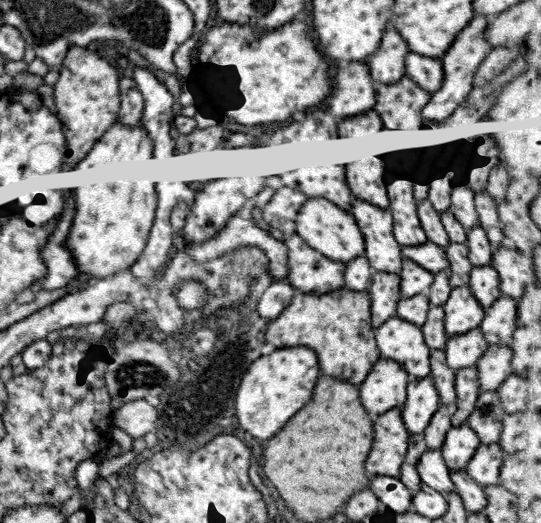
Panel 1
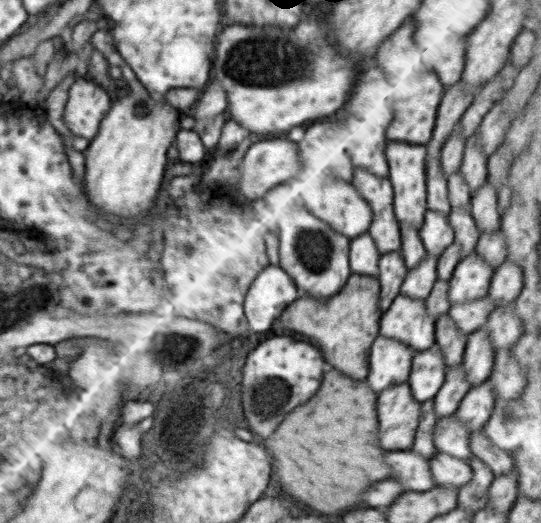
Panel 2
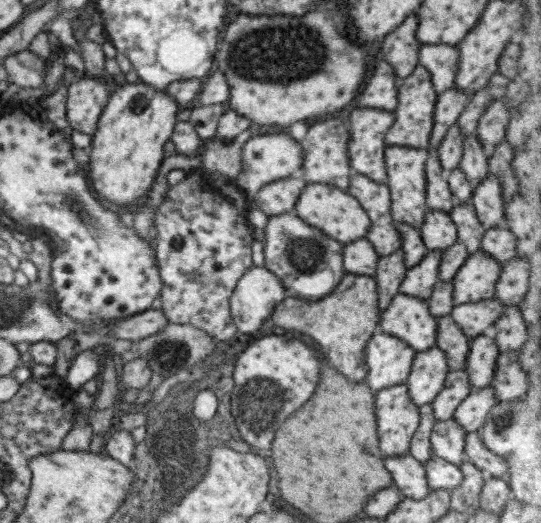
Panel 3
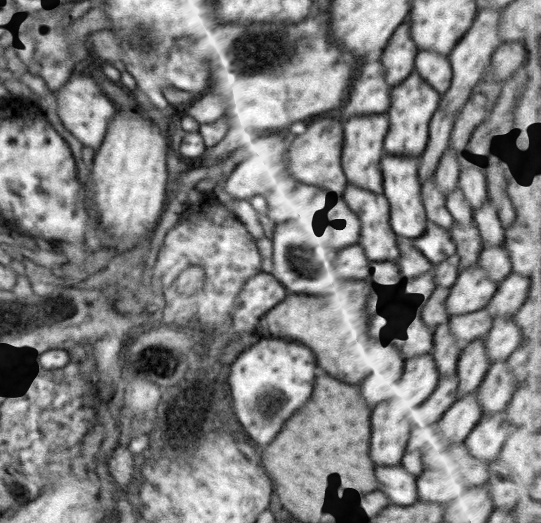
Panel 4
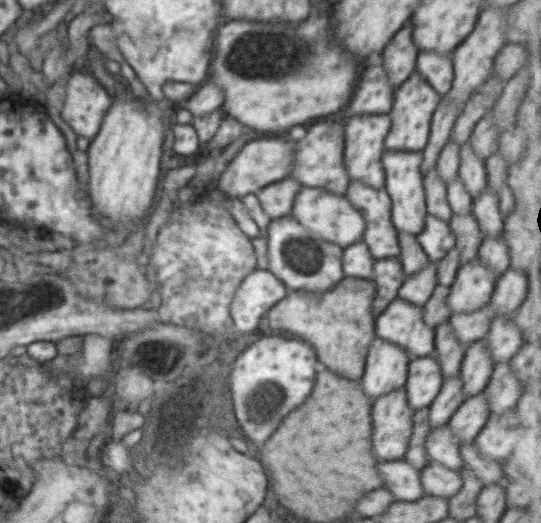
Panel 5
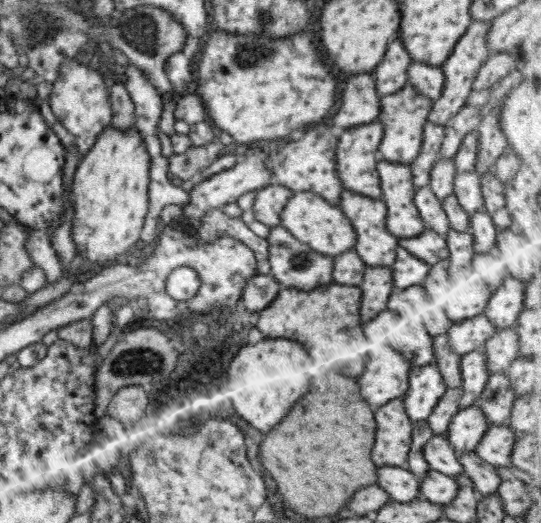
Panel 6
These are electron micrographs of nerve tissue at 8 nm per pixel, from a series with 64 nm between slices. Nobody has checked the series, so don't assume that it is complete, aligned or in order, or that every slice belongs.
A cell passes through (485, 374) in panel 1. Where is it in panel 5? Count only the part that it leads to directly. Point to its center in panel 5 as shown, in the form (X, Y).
(504, 337)

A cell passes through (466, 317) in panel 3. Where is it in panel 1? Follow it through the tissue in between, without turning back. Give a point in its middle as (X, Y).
(462, 352)

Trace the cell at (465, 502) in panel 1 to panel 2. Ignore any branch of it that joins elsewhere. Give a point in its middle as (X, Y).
(500, 462)

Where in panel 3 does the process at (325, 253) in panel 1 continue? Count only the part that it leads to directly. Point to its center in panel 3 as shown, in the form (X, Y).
(335, 213)

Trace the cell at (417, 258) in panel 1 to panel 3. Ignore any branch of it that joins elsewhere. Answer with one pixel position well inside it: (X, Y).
(437, 232)

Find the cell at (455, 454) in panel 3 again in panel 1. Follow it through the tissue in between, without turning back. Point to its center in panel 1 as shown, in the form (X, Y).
(433, 472)

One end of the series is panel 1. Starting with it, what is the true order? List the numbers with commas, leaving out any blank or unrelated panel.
1, 6, 4, 5, 2, 3

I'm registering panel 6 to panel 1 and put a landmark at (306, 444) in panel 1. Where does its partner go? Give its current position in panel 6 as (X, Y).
(304, 437)

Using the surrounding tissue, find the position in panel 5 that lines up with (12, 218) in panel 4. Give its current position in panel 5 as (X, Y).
(2, 206)

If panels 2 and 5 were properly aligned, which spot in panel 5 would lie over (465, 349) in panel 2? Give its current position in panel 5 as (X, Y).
(465, 356)

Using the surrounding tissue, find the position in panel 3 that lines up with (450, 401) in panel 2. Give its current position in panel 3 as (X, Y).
(446, 408)

